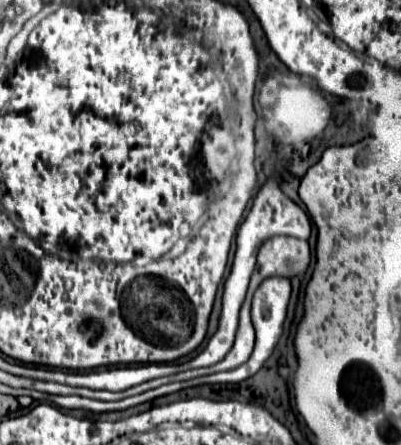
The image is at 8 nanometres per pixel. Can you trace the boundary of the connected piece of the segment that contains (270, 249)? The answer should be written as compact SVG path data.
M283 235L267 239L257 253L257 269L251 275L247 297L239 311L239 323L249 321L251 297L263 279L273 277L273 275L279 275L279 277L301 275L307 271L309 259L311 259L309 245L303 239L283 237Z

